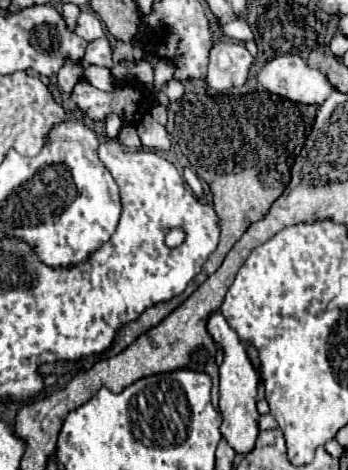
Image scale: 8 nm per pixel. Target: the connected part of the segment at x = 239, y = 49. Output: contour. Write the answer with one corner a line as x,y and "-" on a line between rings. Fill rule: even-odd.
216,43
210,49
210,63
206,73
208,87
224,91
244,85
252,61
252,55
242,43

